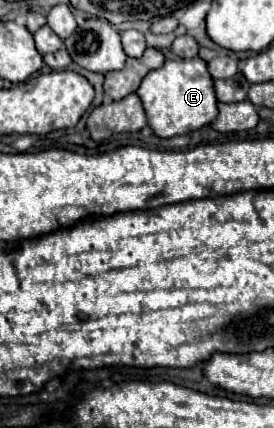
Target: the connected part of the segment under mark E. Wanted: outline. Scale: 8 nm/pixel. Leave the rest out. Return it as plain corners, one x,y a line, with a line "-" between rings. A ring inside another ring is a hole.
200,57
196,59
174,59
174,61
166,61
160,69
150,71
136,95
140,97
146,117
148,117
148,125
152,127
154,135
158,137
174,137
174,135
186,135
188,131
196,131
208,123
212,123
218,115
218,99
214,93
214,81
208,73
208,65
206,61
202,61

